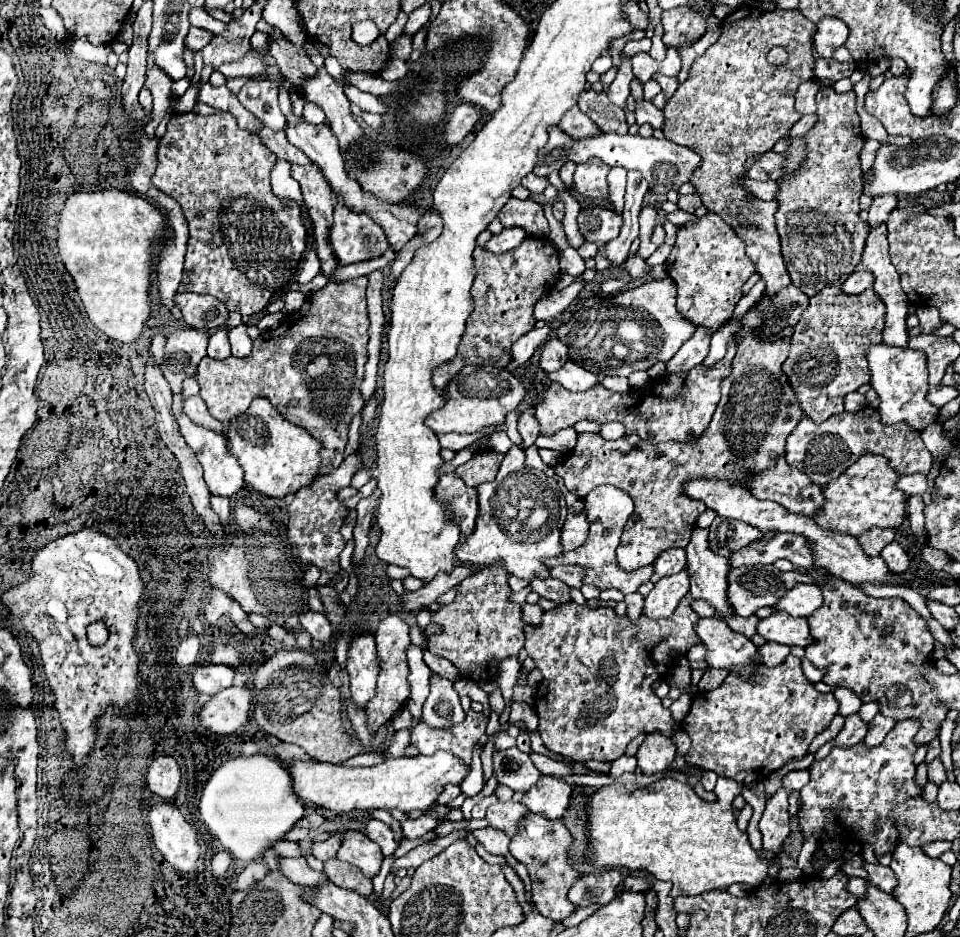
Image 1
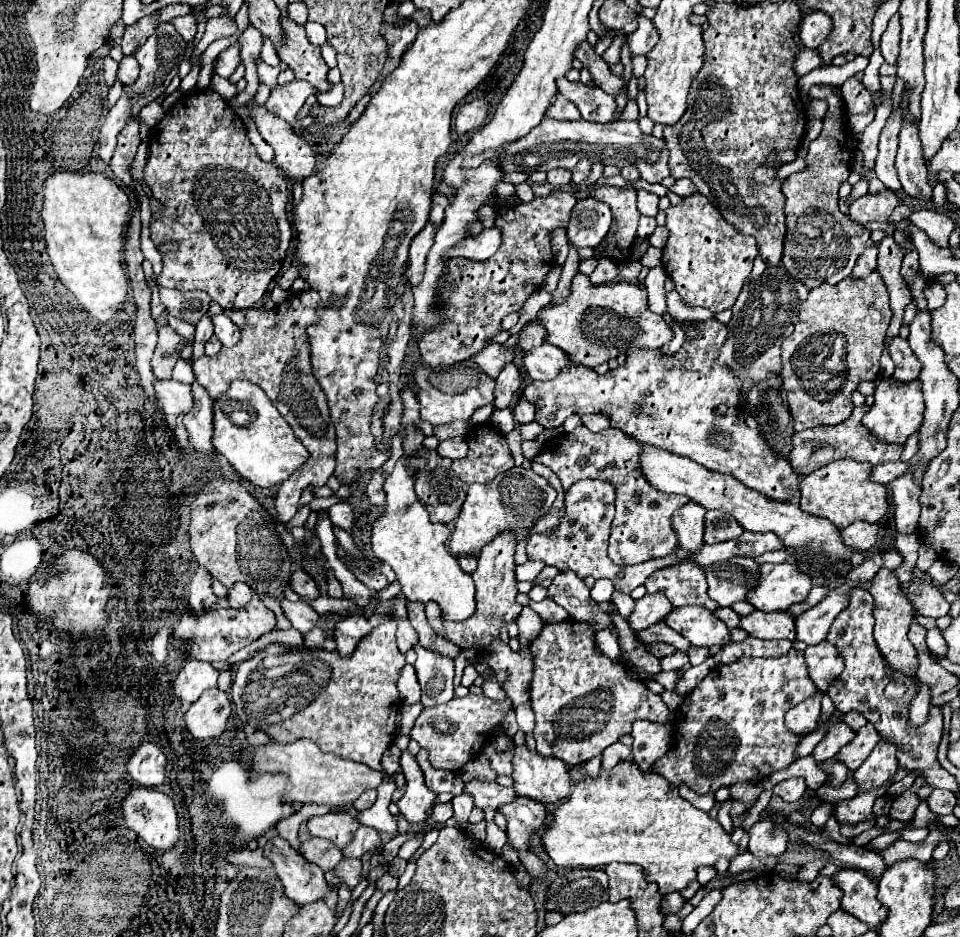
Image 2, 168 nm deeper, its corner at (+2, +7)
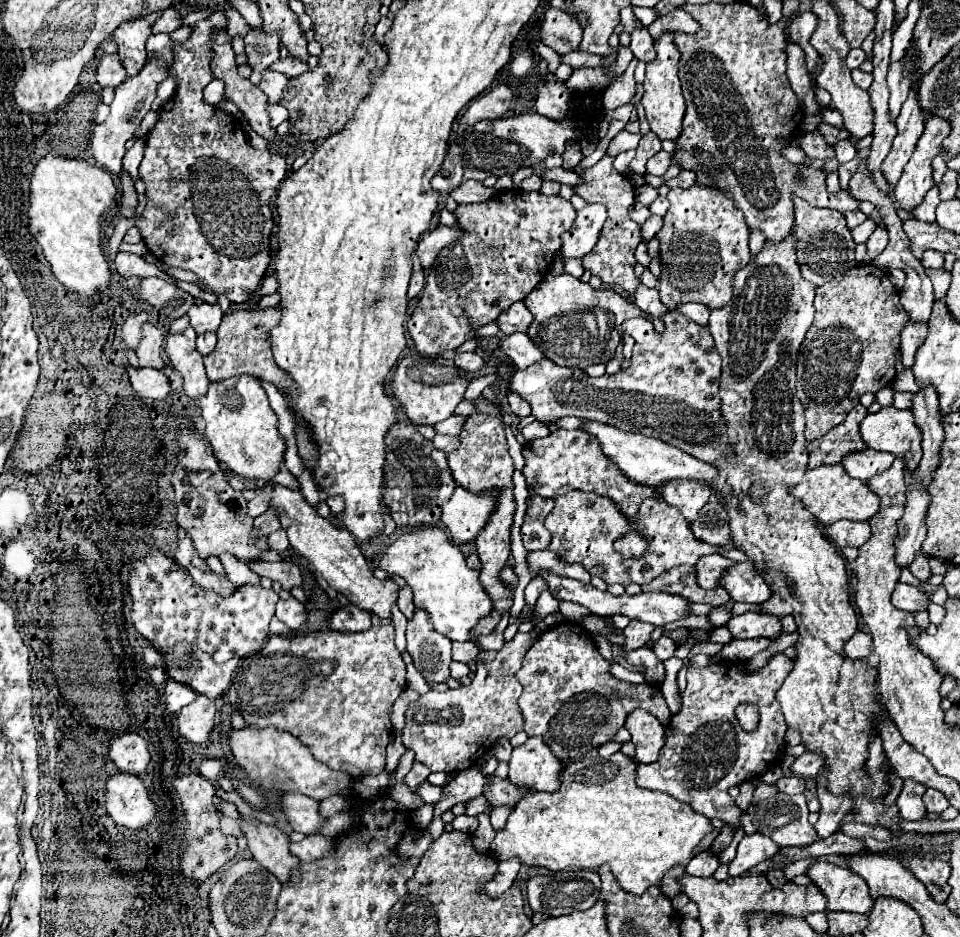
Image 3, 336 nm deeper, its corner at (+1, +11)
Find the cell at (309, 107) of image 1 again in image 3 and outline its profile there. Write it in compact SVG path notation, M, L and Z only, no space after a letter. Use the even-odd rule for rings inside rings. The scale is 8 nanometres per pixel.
M269 104L267 111L269 112L269 116L271 118L271 126L273 126L273 128L277 128L282 122L289 120L288 110L282 105Z

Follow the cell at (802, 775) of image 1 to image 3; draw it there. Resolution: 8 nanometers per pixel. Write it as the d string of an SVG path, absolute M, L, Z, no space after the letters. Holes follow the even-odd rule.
M785 776L777 782L777 790L785 794L801 794L805 788L805 780L801 776Z

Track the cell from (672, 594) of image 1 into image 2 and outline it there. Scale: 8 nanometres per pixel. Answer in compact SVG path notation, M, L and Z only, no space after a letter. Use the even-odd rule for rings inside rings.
M660 592L646 594L644 598L636 600L636 608L628 618L630 628L634 630L634 634L638 634L650 628L652 624L660 622L670 610L672 610L672 604L668 604L666 596L660 596Z

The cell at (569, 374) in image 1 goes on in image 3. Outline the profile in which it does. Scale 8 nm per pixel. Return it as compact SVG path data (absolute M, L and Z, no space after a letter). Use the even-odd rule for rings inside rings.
M519 332L511 336L501 336L501 350L515 362L517 368L527 368L529 364L535 364L537 360L545 358L545 354L533 340L529 340L527 334Z

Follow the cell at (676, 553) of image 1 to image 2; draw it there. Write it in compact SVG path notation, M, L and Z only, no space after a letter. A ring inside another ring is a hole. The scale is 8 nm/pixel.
M676 564L672 568L664 568L654 572L646 580L646 592L664 592L666 598L674 606L688 606L698 604L708 610L716 610L718 604L706 592L706 578L704 570L698 564Z

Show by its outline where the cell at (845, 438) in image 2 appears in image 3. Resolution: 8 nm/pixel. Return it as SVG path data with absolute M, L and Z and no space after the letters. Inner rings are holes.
M857 404L837 428L831 428L825 436L809 442L809 468L817 468L823 464L839 464L845 456L849 456L849 452L865 450L865 442L859 434L859 424L865 416L867 408Z

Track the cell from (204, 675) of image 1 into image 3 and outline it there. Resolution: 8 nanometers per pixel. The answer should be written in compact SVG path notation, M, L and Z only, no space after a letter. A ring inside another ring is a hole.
M169 680L165 684L165 702L167 702L169 712L179 712L183 706L191 704L195 698L197 694L187 684L181 684L175 680Z

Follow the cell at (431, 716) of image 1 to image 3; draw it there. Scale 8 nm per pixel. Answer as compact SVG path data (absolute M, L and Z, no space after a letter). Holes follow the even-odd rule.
M419 608L415 610L415 616L407 622L407 650L413 656L413 664L415 668L423 674L423 678L427 682L435 682L435 684L445 684L451 678L449 672L449 664L451 664L451 640L443 634L439 634L433 624L429 622L425 610L421 612Z

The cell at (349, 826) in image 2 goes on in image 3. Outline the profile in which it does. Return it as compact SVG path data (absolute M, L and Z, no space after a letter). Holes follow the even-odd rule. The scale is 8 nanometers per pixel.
M293 792L285 794L283 810L287 812L293 830L303 834L317 834L327 820L319 812L319 802L305 794L293 794Z

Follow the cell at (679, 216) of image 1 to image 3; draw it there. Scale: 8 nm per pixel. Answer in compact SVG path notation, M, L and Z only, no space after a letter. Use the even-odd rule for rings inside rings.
M651 216L643 224L643 228L641 228L641 240L651 240L661 230L661 224L663 224L663 218L661 216Z

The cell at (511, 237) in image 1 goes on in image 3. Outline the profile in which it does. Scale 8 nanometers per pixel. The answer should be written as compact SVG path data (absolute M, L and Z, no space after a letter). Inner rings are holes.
M441 226L441 228L433 230L433 232L423 234L423 238L419 240L419 244L415 248L417 256L421 258L423 268L433 266L433 262L439 256L441 248L445 248L449 244L455 244L461 236L465 236L465 234L459 228L447 228L447 226Z

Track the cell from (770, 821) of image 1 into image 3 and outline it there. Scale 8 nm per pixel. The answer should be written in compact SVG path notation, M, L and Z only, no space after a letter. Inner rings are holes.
M759 832L749 834L739 842L737 856L729 864L729 874L739 876L745 870L753 868L755 864L771 858L777 850L779 850L779 844L773 844L773 840L769 840L769 836L763 836Z

